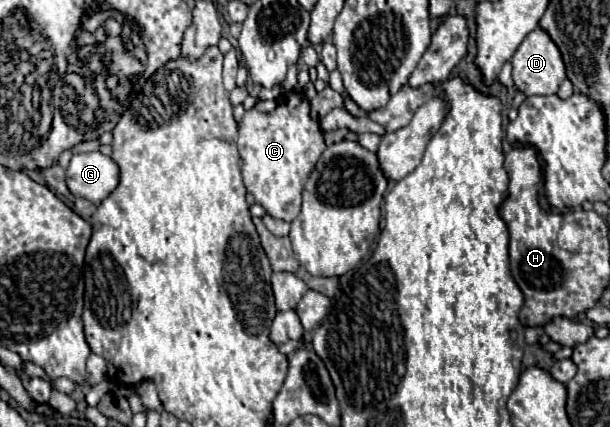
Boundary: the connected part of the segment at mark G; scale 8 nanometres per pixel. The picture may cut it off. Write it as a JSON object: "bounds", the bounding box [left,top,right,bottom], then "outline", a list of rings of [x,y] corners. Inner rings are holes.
{"bounds":[67,152,119,204],"outline":[[[101,152],[73,154],[67,168],[67,186],[75,196],[101,204],[119,184],[119,166]]]}

